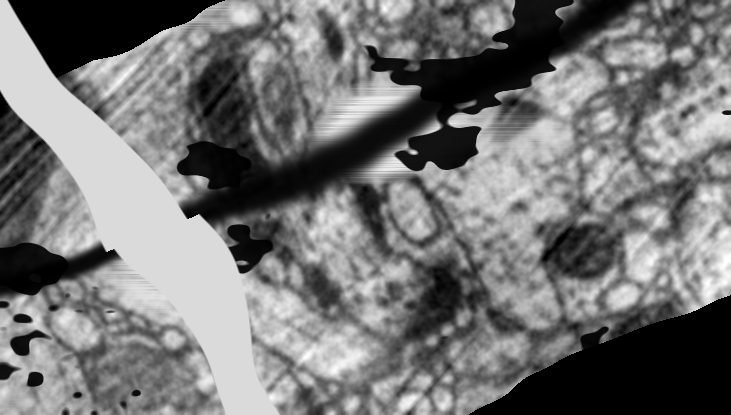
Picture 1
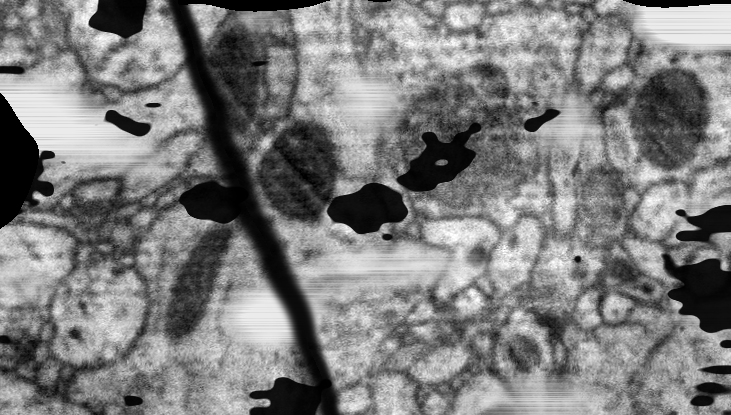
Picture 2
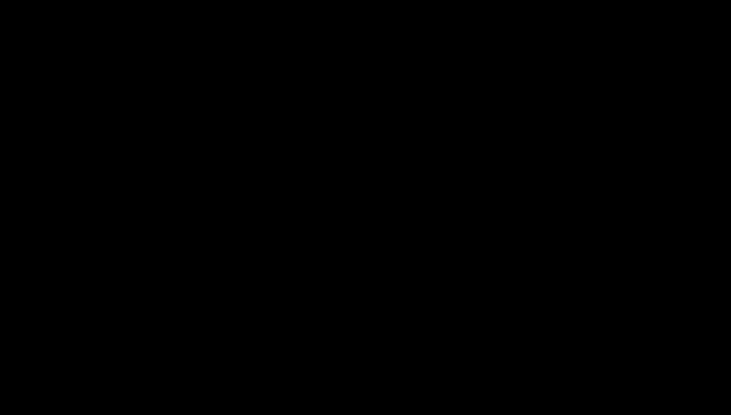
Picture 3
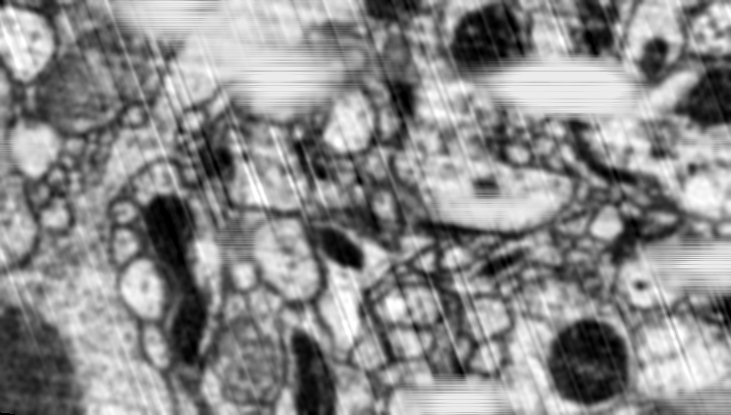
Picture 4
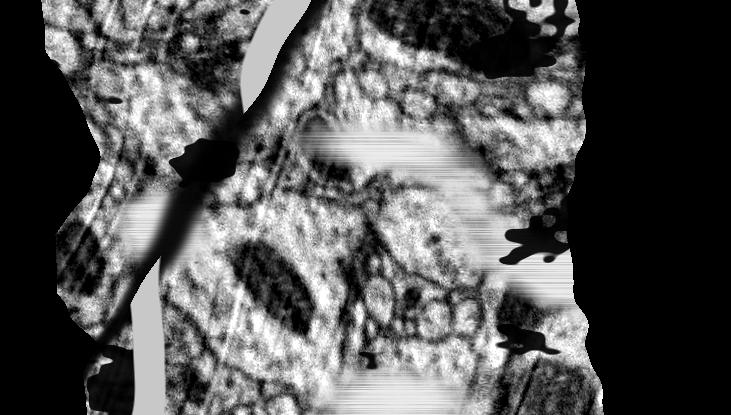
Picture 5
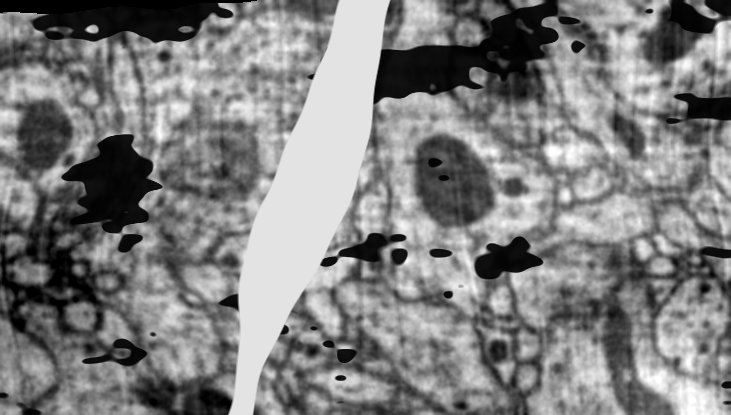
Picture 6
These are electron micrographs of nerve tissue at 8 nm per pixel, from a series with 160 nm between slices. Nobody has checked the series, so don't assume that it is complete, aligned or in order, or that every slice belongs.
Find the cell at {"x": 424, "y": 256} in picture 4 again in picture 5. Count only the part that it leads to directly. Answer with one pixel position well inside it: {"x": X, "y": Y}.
{"x": 410, "y": 292}

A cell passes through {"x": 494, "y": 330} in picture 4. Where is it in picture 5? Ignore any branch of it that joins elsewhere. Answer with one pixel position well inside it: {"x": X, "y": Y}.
{"x": 435, "y": 322}

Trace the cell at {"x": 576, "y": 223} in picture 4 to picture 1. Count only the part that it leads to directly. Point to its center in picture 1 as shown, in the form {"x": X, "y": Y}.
{"x": 652, "y": 55}

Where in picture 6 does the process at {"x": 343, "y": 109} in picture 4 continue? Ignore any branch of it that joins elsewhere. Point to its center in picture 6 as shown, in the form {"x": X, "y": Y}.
{"x": 368, "y": 215}

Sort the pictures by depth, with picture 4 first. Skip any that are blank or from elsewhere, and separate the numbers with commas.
4, 1, 5, 6, 2

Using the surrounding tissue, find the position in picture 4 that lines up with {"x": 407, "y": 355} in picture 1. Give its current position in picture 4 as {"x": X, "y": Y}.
{"x": 283, "y": 3}

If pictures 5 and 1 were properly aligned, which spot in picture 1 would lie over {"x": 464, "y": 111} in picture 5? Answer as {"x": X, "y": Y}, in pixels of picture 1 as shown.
{"x": 300, "y": 96}

